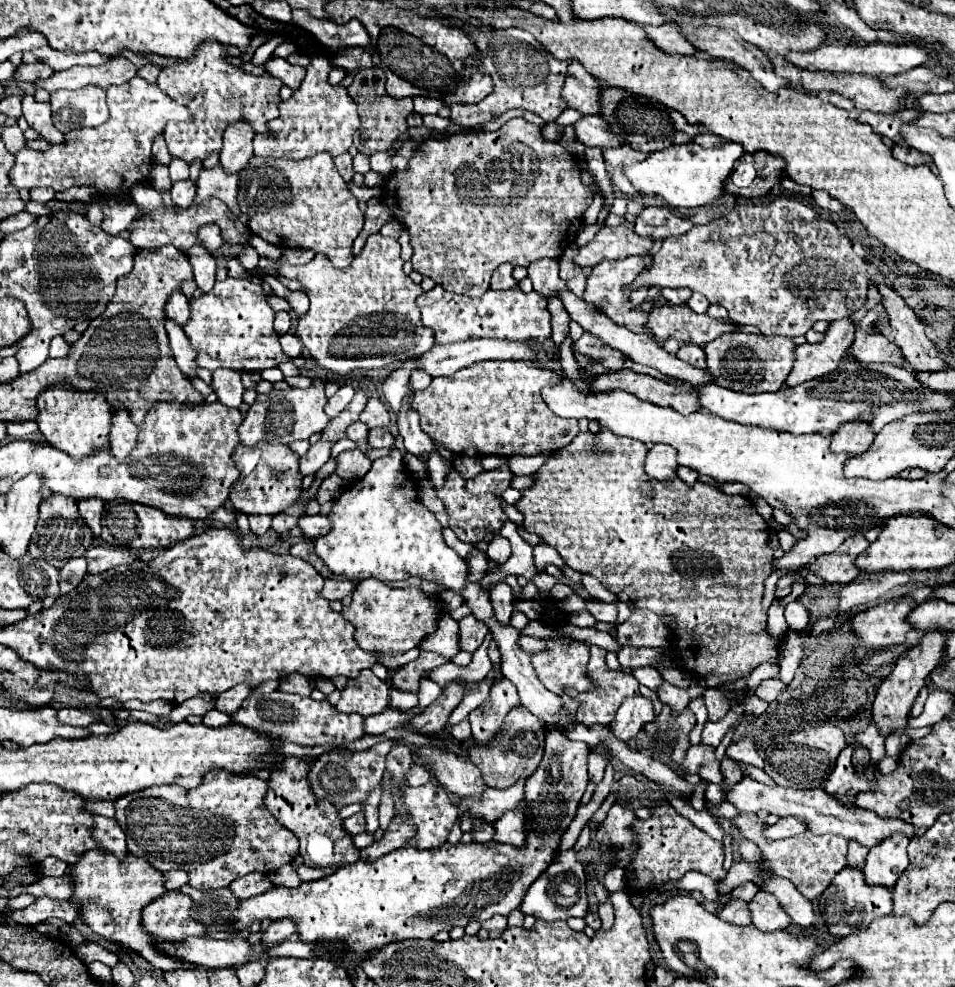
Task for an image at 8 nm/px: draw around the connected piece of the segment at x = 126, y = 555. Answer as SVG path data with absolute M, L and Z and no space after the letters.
M93 545L85 551L89 573L101 573L101 571L113 569L123 563L133 563L135 559L137 557L129 553L127 549L115 549L115 547L105 547L105 545Z

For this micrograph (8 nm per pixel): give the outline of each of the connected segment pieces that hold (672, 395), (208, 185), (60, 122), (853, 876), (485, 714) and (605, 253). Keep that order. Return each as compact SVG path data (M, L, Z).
M617 371L617 373L603 373L595 375L593 379L587 379L587 385L595 393L607 393L615 391L617 387L623 387L623 391L635 395L637 399L661 405L661 407L673 407L681 411L683 415L689 415L693 411L699 411L699 403L695 397L695 391L689 383L685 385L669 385L665 381L659 381L649 375L639 375L635 371Z
M213 167L213 169L203 169L199 179L197 179L197 195L193 205L199 205L207 197L217 197L221 199L235 215L241 215L239 205L237 205L237 191L239 191L239 177L237 175L227 175L223 167Z
M101 87L77 89L77 101L73 101L73 107L69 103L69 97L63 101L59 95L53 95L53 125L61 133L69 133L79 127L97 127L109 119L105 89Z
M843 869L835 875L827 891L819 895L819 907L821 915L829 927L829 933L835 937L845 937L849 933L855 933L859 929L865 929L873 919L885 917L893 911L891 891L887 887L871 887L865 883L863 873L859 869Z
M503 679L501 683L495 683L491 687L491 695L485 703L481 703L475 711L469 713L473 737L477 743L491 743L495 739L503 719L507 717L507 711L521 707L519 695L515 687Z
M603 227L573 259L579 267L595 267L601 261L619 261L627 255L649 255L653 239L643 239L629 227Z

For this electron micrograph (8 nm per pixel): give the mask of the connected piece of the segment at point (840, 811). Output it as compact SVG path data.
M745 777L741 783L727 789L725 799L731 801L743 813L757 813L765 809L767 813L773 813L777 817L797 817L797 819L803 819L803 823L807 825L807 831L815 835L823 835L823 833L843 835L845 839L849 841L853 839L865 847L875 847L883 839L887 839L887 835L893 835L893 833L903 833L909 839L913 839L917 831L915 827L911 827L911 823L903 823L899 819L883 819L875 815L873 811L863 811L857 807L843 807L837 799L827 795L821 787L817 789L787 789L779 785L769 787L769 785L763 785L763 783L757 783Z

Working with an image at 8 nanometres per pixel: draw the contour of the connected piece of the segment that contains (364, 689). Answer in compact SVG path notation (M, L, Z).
M371 669L361 671L341 691L341 701L335 707L345 713L361 713L363 717L383 713L389 707L389 685L375 677Z

